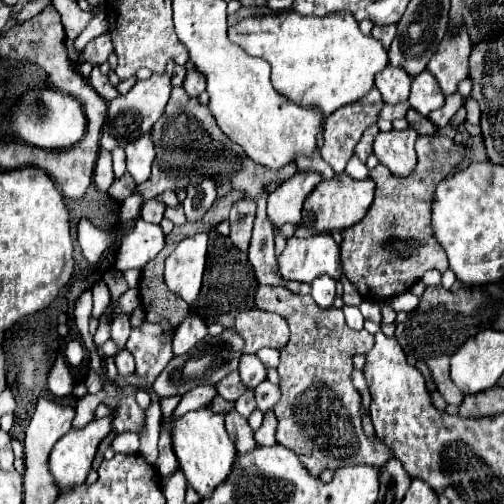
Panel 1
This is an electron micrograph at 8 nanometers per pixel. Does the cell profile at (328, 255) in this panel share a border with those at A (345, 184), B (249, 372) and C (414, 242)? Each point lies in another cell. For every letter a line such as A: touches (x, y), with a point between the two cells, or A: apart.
A: touches (323, 234)
B: apart
C: touches (341, 256)

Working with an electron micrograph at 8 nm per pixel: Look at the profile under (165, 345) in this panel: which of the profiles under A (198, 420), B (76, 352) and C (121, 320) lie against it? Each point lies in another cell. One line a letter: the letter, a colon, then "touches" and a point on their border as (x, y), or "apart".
A: apart
B: apart
C: touches (128, 337)

